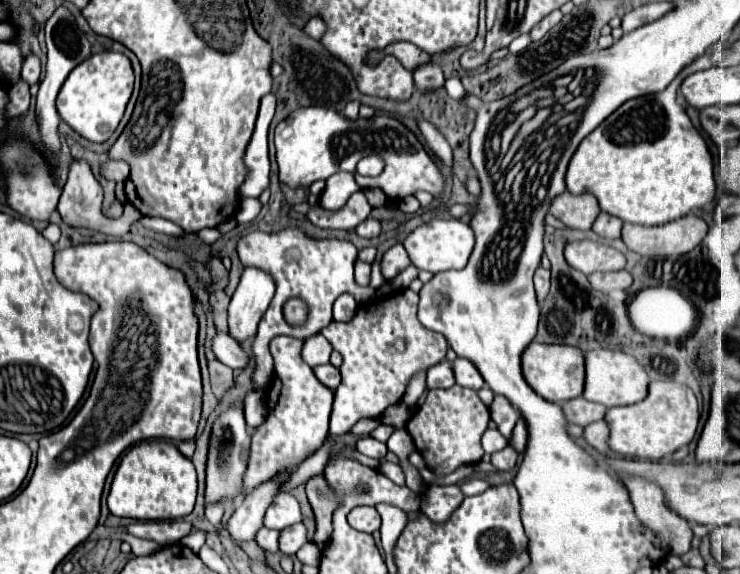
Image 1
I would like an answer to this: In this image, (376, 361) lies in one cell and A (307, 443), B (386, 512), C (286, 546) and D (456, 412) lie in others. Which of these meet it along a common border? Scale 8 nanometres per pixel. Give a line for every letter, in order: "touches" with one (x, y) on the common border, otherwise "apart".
A: touches (330, 413)
B: apart
C: apart
D: apart

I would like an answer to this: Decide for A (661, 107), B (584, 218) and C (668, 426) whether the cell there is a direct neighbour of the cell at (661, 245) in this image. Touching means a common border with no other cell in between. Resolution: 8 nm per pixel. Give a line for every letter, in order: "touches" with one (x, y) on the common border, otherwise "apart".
A: touches (659, 224)
B: apart
C: apart

